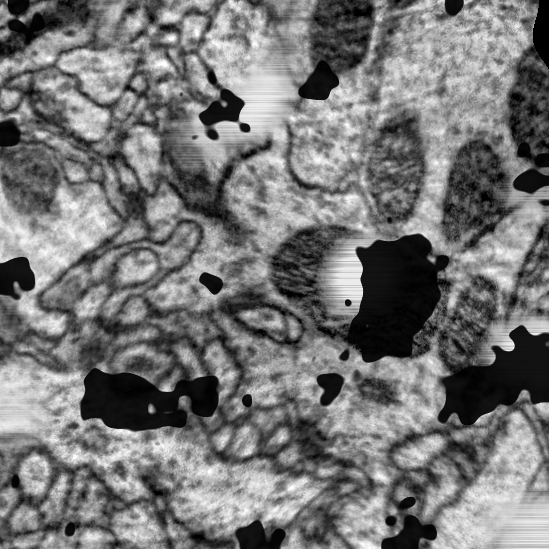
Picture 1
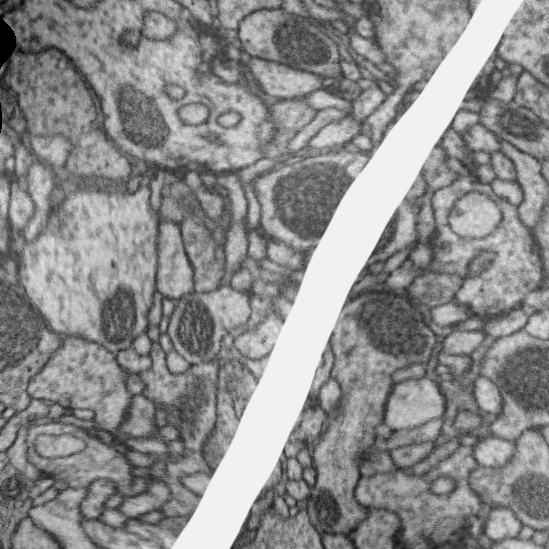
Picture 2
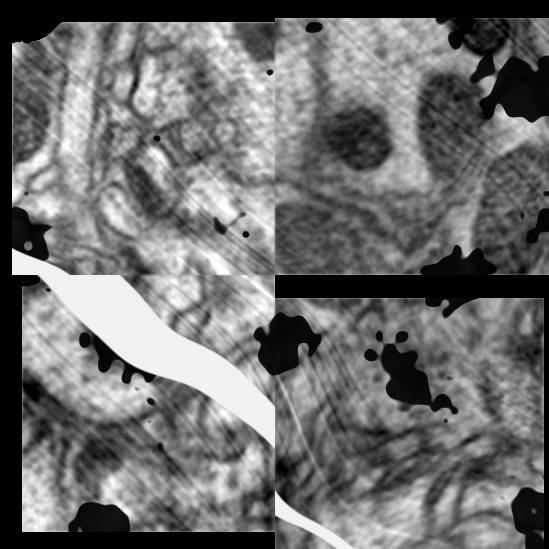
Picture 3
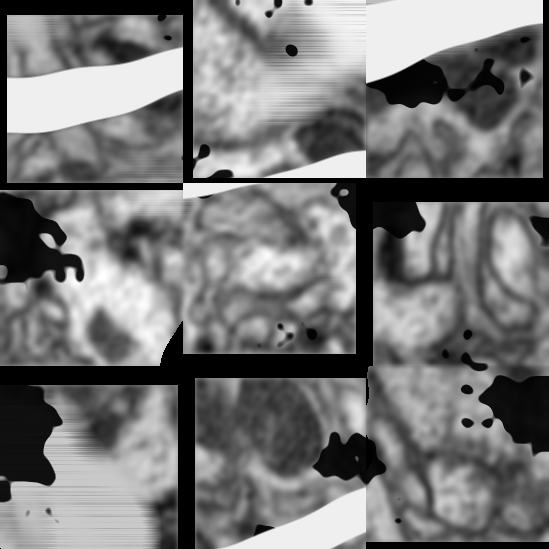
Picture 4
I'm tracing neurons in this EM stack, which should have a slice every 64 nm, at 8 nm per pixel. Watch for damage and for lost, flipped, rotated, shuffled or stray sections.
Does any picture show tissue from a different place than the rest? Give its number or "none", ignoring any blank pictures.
2

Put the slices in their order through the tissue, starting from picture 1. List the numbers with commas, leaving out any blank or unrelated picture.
1, 3, 4

